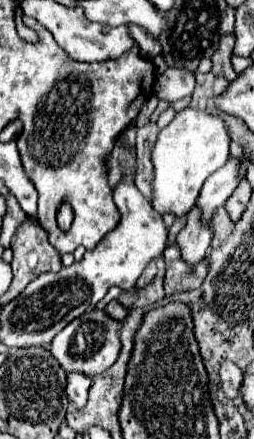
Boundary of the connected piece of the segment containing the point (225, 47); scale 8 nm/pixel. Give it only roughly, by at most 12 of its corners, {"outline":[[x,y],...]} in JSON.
{"outline":[[227,34],[213,52],[211,72],[235,80],[231,52],[235,36]]}

